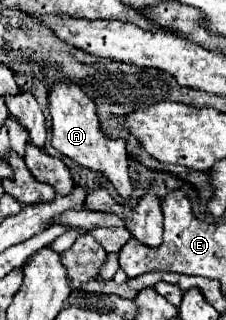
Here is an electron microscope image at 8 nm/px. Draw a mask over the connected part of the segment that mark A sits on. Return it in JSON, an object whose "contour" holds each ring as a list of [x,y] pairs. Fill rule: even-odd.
{"contour":[[[55,83],[55,87],[49,91],[49,111],[53,117],[53,137],[51,145],[65,157],[73,159],[75,163],[97,171],[103,179],[111,181],[117,193],[123,197],[123,201],[129,201],[131,197],[131,181],[129,181],[129,157],[125,151],[123,139],[111,139],[107,137],[99,127],[99,117],[95,115],[95,103],[83,91],[79,91],[73,83]]]}

